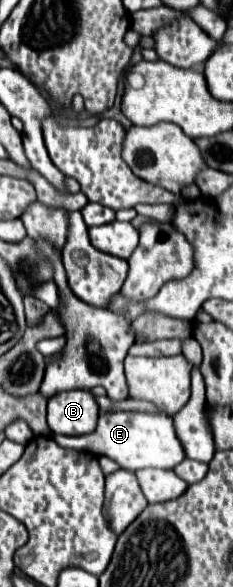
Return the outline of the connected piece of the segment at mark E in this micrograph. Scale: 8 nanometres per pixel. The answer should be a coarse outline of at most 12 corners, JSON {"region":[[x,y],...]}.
{"region":[[109,411],[65,449],[121,469],[173,469],[185,459],[173,419]]}

